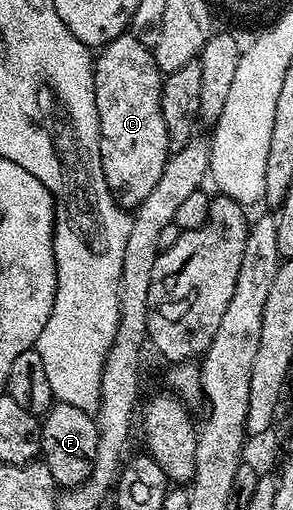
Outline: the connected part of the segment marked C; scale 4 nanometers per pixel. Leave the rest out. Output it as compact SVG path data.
M132 34L121 35L119 39L114 39L105 47L97 52L94 59L94 92L96 93L96 113L100 121L100 161L104 169L104 177L108 189L112 193L114 200L124 209L133 209L144 201L144 197L148 197L148 193L152 193L156 181L160 181L160 173L164 173L164 165L167 159L170 158L172 152L168 145L168 129L164 129L164 113L160 109L160 97L162 96L162 81L164 75L159 71L156 61L154 60L151 48L140 45L140 41L136 41L136 37Z

